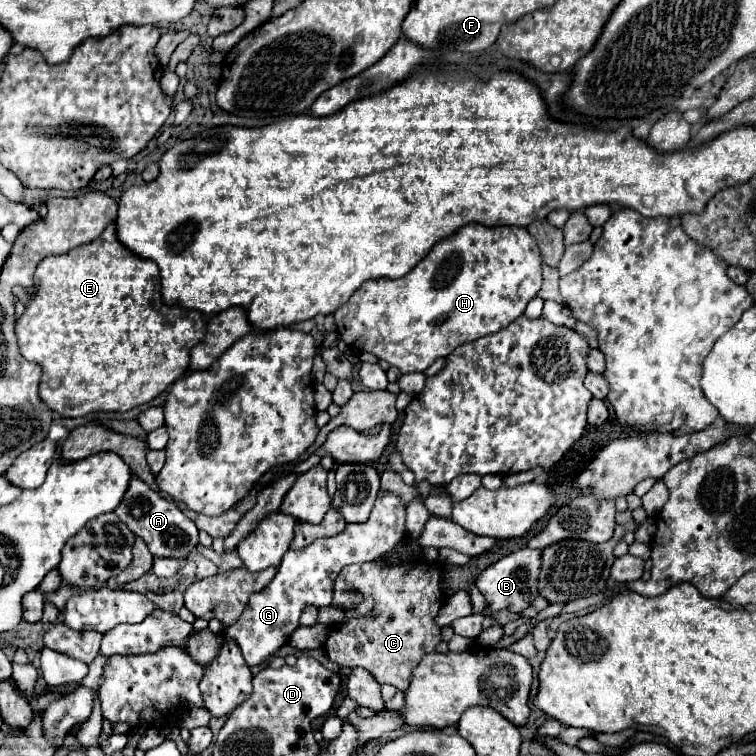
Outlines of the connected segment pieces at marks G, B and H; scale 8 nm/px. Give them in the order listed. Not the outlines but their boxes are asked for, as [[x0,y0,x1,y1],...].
[[223,492,407,666],[475,548,541,614],[333,224,541,374]]

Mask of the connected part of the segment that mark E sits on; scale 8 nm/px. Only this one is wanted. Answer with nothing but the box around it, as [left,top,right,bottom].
[15,224,205,418]

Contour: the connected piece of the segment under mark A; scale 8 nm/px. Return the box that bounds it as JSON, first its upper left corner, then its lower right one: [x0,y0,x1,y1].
[115,476,199,560]

